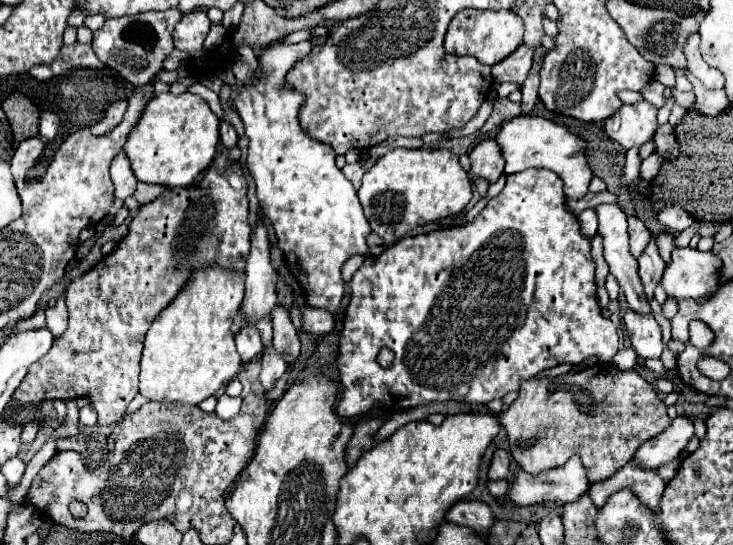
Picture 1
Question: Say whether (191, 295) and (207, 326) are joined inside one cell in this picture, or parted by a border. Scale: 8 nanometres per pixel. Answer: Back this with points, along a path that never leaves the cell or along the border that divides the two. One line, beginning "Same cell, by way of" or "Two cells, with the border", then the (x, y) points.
Same cell, by way of (202, 310)

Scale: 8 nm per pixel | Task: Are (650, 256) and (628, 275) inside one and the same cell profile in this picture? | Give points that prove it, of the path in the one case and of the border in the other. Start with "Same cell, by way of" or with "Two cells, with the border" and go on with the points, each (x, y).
Two cells, with the border (638, 259), (638, 272), (640, 273), (640, 278), (644, 287), (645, 297), (648, 297), (649, 301)

